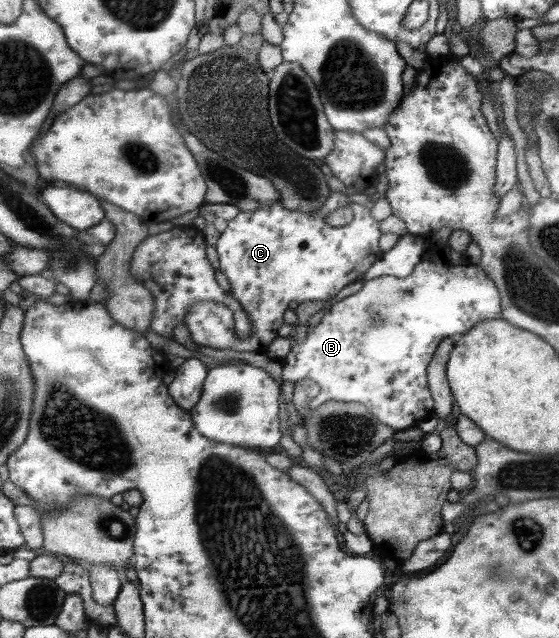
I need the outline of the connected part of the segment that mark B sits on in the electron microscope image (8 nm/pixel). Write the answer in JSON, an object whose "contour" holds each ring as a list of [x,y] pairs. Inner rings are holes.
{"contour":[[[447,242],[434,243],[406,278],[377,276],[363,281],[357,292],[331,305],[320,322],[307,331],[306,338],[281,360],[282,382],[307,379],[318,384],[319,394],[306,405],[311,411],[327,401],[352,402],[362,404],[394,432],[418,425],[433,412],[428,372],[424,370],[428,370],[436,346],[443,338],[469,332],[483,320],[502,318],[500,291],[494,285],[480,266],[470,266],[462,253],[450,250]],[[425,257],[432,260],[434,266],[426,266]]]}

